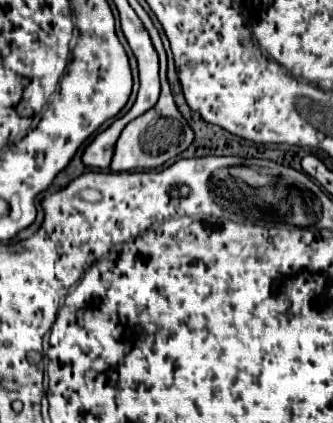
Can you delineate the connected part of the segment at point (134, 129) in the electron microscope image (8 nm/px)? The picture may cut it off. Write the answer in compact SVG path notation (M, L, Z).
M164 61L160 67L160 83L162 83L162 93L160 93L158 103L150 111L146 111L144 115L130 121L124 127L122 135L118 137L114 157L110 163L110 171L120 173L120 171L132 171L132 169L156 169L156 167L164 165L166 161L174 159L178 153L182 153L192 143L194 133L172 99L168 79L166 79L166 63Z

